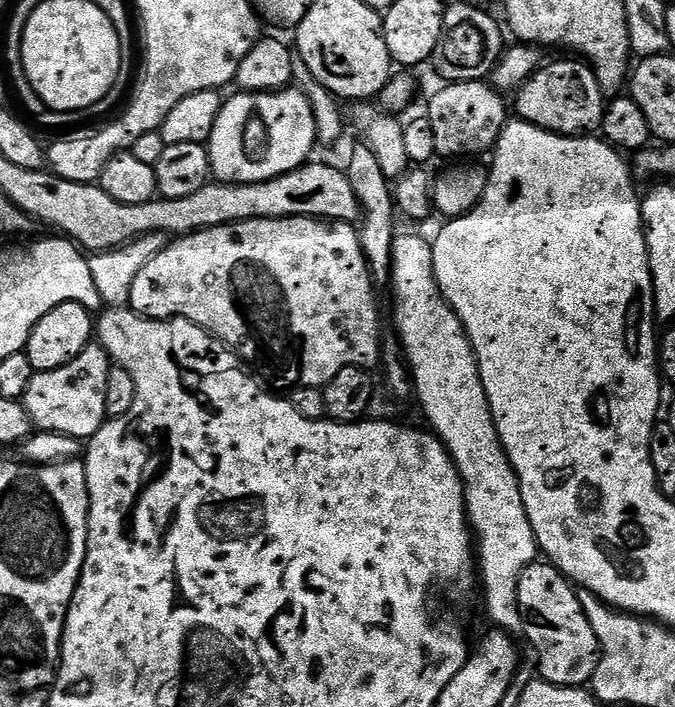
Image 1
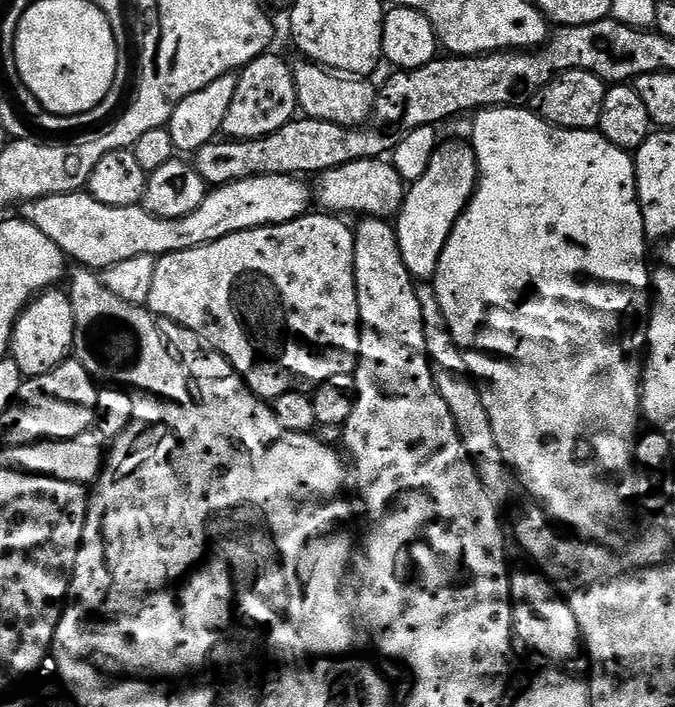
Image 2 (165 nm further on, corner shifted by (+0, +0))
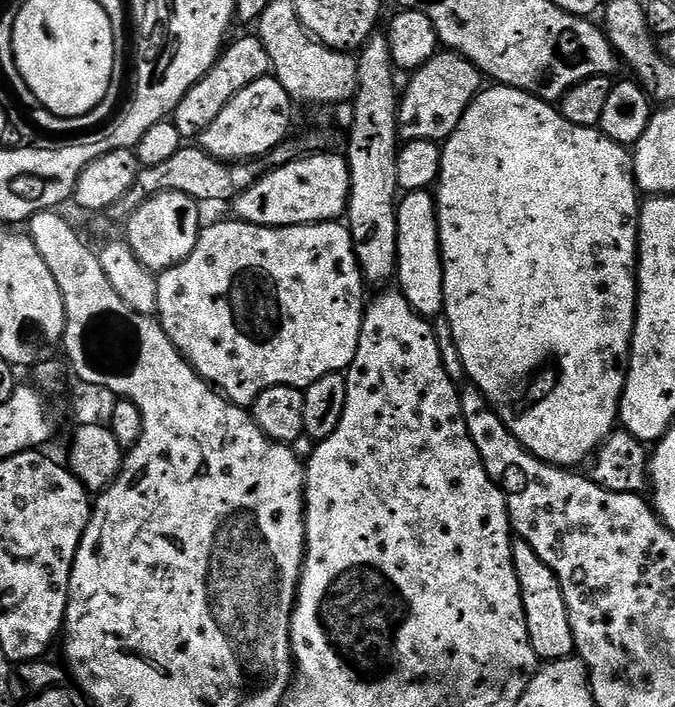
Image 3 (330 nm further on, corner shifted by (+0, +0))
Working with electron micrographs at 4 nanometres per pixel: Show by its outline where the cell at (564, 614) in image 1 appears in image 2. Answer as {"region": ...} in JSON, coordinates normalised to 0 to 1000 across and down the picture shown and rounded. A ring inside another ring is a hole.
{"region":[[[799,808],[763,809],[759,816],[759,887],[766,907],[770,905],[782,917],[790,917],[800,928],[818,934],[812,936],[830,936],[824,934],[847,934],[853,926],[862,922],[862,901],[856,874],[850,874],[850,863],[836,850],[834,842],[827,840],[816,820]]]}

